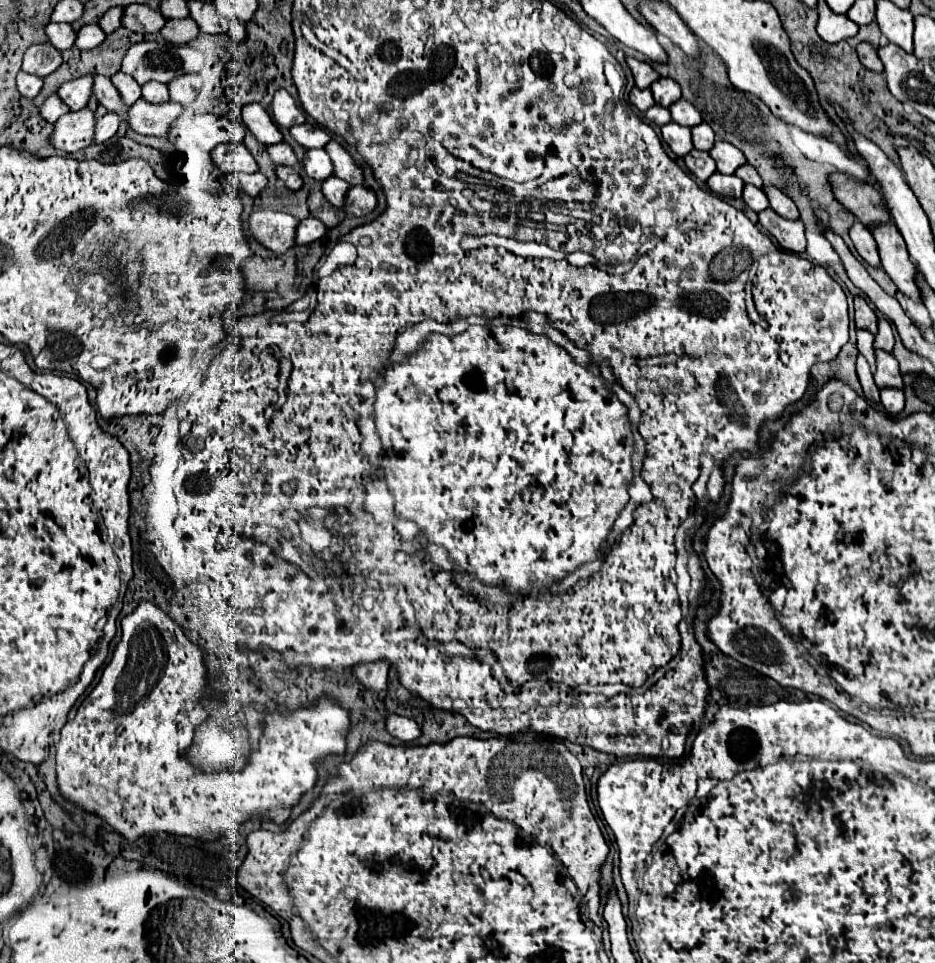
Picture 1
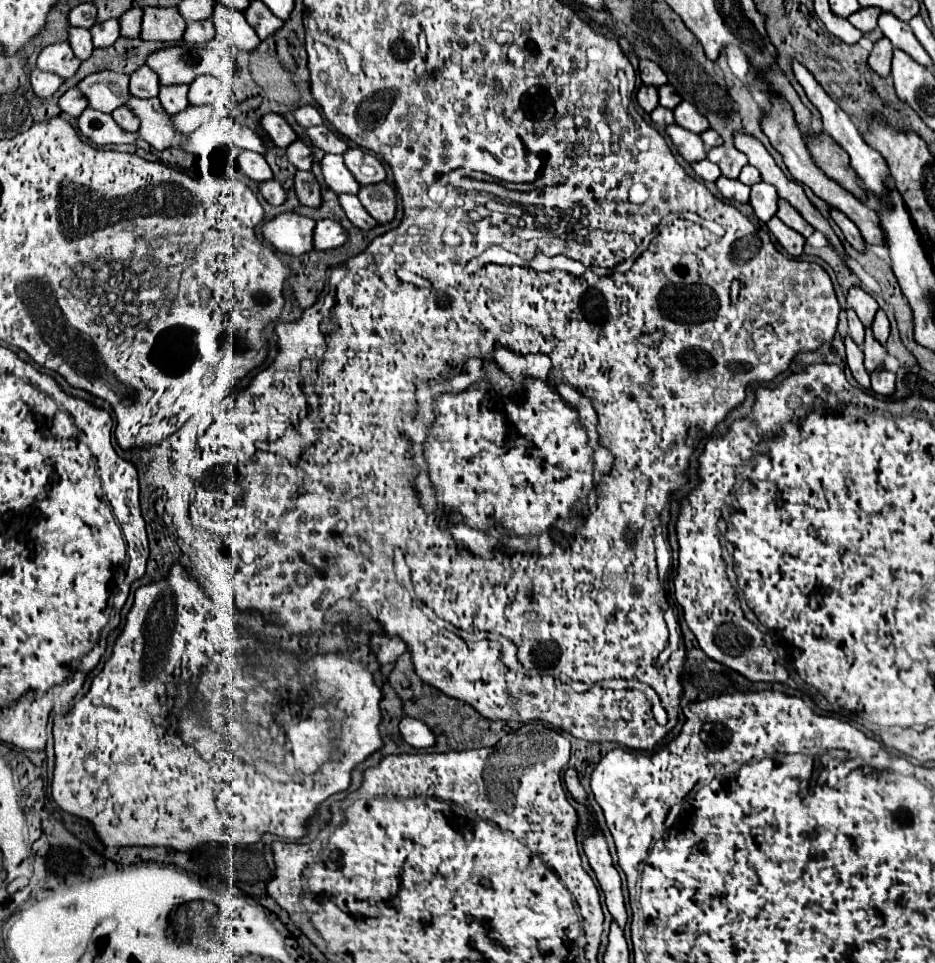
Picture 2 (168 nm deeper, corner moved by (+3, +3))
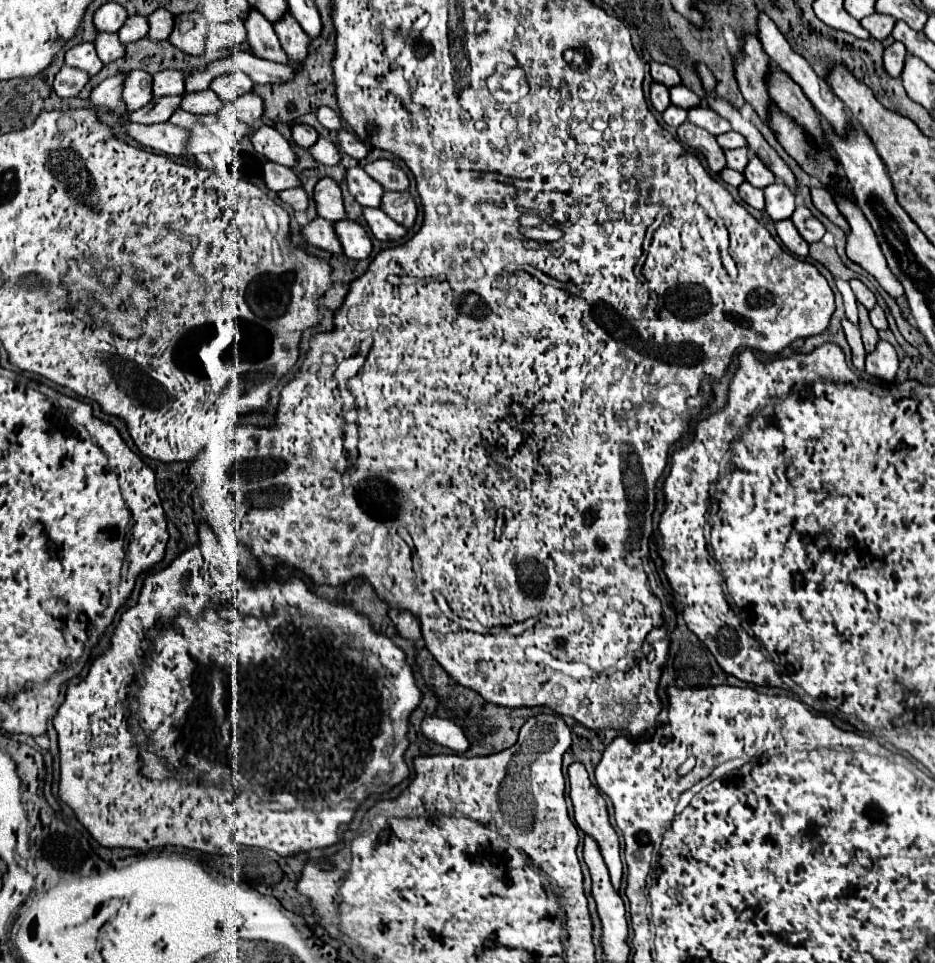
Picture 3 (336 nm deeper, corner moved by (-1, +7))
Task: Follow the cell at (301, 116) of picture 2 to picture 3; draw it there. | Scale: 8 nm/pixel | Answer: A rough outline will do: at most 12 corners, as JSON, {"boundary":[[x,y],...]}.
{"boundary":[[330,107],[316,109],[316,117],[330,131],[340,129],[340,117]]}

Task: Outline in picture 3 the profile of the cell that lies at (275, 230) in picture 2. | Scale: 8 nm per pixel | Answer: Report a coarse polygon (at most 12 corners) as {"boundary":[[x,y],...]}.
{"boundary":[[316,217],[302,227],[302,239],[324,251],[342,253],[332,223]]}

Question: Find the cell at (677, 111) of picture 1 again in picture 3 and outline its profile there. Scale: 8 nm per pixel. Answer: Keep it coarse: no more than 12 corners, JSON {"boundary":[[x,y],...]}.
{"boundary":[[704,105],[688,109],[688,121],[712,135],[730,131],[728,121]]}

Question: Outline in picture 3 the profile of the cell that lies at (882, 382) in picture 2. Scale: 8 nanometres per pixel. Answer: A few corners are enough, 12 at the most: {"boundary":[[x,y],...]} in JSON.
{"boundary":[[888,341],[866,355],[866,373],[894,381],[900,361]]}

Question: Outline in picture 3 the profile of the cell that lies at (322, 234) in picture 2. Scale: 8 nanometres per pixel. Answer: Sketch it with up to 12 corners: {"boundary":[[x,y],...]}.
{"boundary":[[334,223],[346,257],[364,259],[372,241],[360,223]]}

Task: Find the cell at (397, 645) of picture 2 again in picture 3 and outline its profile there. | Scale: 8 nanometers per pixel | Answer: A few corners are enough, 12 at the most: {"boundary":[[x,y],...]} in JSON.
{"boundary":[[390,609],[388,617],[394,621],[404,639],[418,641],[418,619],[408,611]]}

